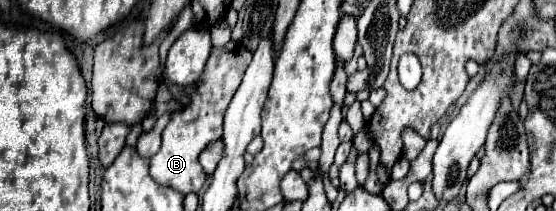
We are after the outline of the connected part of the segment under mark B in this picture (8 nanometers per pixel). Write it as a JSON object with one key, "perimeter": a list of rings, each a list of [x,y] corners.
{"perimeter":[[[230,41],[222,49],[212,49],[212,55],[206,63],[206,69],[198,81],[196,93],[192,95],[192,101],[186,109],[172,113],[170,123],[162,131],[162,147],[152,157],[150,163],[150,175],[160,183],[168,185],[184,195],[198,193],[202,185],[206,183],[206,173],[202,165],[198,163],[198,155],[202,149],[206,149],[208,143],[222,137],[222,119],[230,105],[230,97],[234,97],[238,85],[242,83],[242,73],[246,71],[246,65],[250,65],[252,55],[250,51],[236,41]]]}

